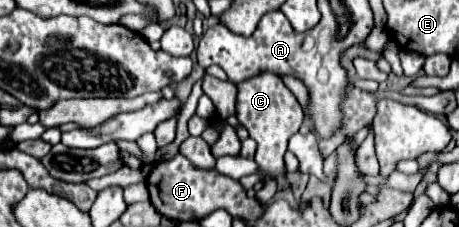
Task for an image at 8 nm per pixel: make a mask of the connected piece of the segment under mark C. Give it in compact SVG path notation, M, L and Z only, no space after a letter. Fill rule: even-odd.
M258 74L254 78L248 78L238 84L238 106L236 106L236 118L240 124L250 132L250 138L256 140L256 164L258 172L240 178L240 184L244 190L250 190L256 182L264 182L266 178L278 178L286 172L284 154L288 150L288 140L298 132L302 126L302 108L296 96L286 88L282 78L276 74Z

